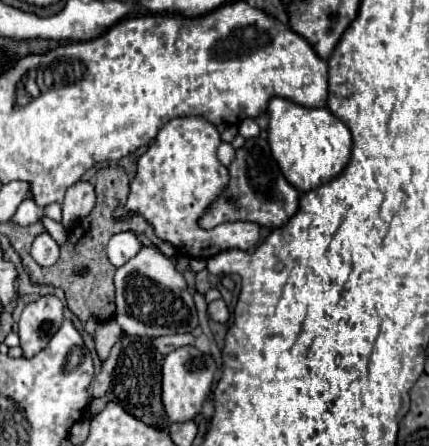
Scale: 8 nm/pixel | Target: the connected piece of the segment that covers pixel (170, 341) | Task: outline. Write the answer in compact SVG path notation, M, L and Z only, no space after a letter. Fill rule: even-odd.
M174 333L174 335L162 335L162 337L152 339L152 347L162 355L168 355L170 351L184 345L192 345L192 343L194 343L194 337L190 333L182 333L182 335Z

